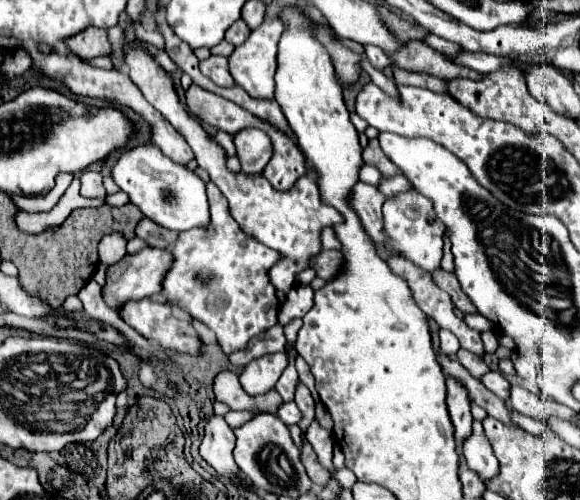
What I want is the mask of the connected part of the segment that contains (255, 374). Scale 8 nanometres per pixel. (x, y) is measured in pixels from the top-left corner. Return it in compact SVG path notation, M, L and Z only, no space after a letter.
M262 355L244 367L240 383L248 395L262 395L276 385L286 365L286 355Z

